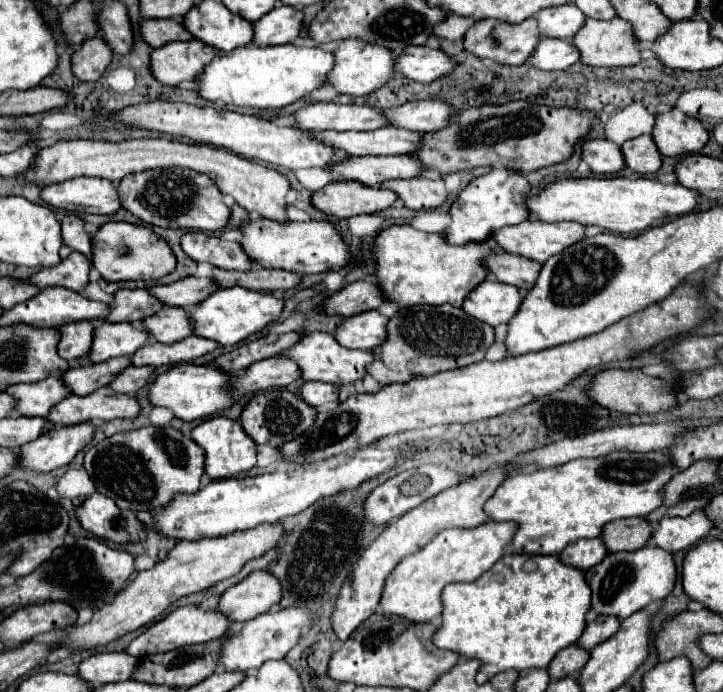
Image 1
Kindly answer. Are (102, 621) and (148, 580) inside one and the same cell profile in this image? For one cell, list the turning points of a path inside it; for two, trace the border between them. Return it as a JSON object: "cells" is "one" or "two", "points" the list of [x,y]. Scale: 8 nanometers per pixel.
{"cells":"one","points":[[127,602]]}

